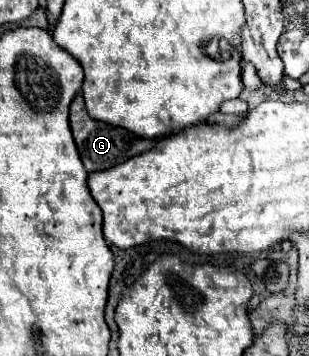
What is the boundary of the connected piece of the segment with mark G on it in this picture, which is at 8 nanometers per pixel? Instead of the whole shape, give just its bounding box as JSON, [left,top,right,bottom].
[70,93,154,173]

